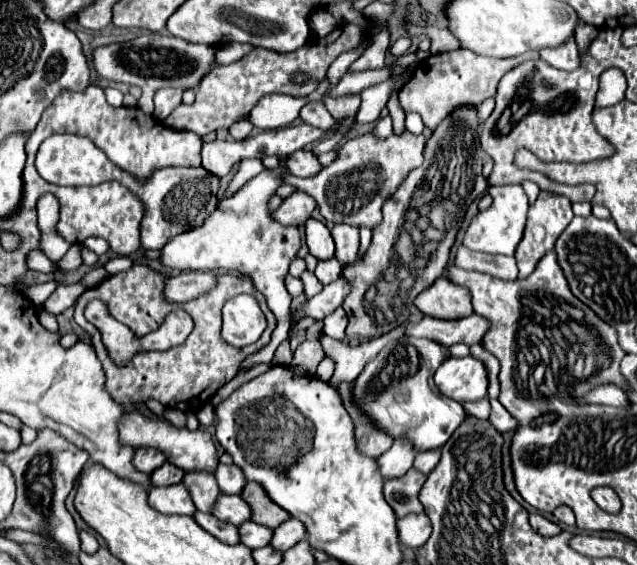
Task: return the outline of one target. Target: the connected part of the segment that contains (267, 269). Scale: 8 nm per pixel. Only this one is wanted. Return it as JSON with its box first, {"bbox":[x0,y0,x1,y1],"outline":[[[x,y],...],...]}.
{"bbox":[161,157,301,371],"outline":[[[281,157],[277,169],[265,169],[263,173],[247,181],[233,197],[223,199],[217,205],[217,211],[209,215],[209,219],[205,219],[201,227],[189,229],[179,237],[173,237],[163,247],[163,253],[161,253],[161,263],[173,271],[223,269],[223,271],[239,271],[241,275],[249,275],[255,289],[265,295],[269,309],[277,317],[277,329],[273,333],[271,343],[265,349],[261,349],[257,355],[247,357],[247,361],[241,365],[241,371],[255,363],[269,363],[279,343],[283,343],[291,331],[291,321],[289,321],[291,295],[287,293],[283,279],[289,271],[291,261],[297,257],[301,249],[301,235],[297,227],[281,225],[279,221],[273,221],[267,209],[269,199],[283,185],[285,173],[287,173],[285,157]]]}

